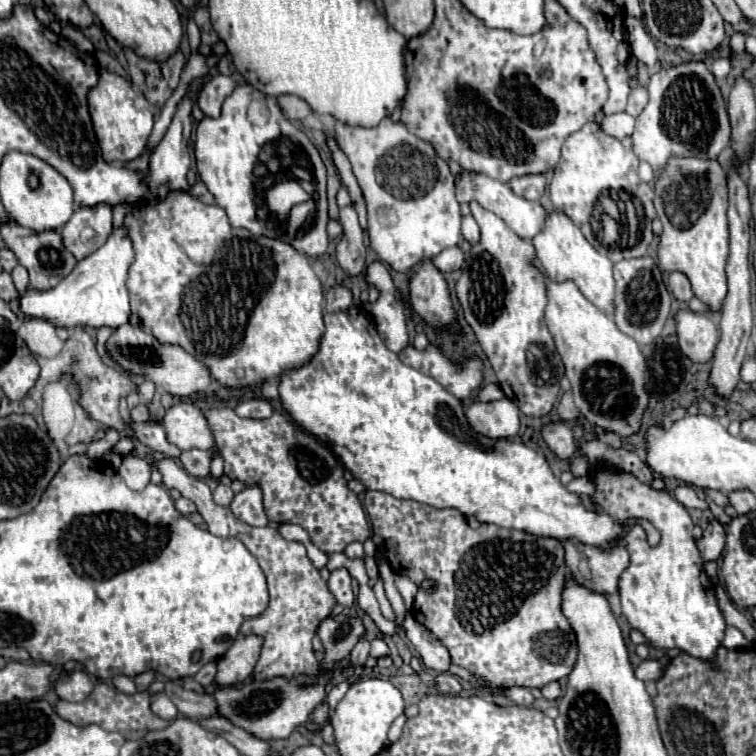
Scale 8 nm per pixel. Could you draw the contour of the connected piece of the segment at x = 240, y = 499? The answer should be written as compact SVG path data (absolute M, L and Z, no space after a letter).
M247 485L241 493L237 493L229 509L237 519L241 519L247 525L265 527L269 523L263 507L263 491L259 485Z

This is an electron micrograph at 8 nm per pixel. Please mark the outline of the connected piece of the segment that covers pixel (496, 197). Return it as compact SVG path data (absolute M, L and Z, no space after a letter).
M461 171L459 179L455 179L455 197L459 203L471 203L477 201L483 209L493 211L495 215L499 215L519 237L523 239L531 239L533 235L537 235L543 227L543 219L545 219L545 209L541 207L541 203L535 201L527 201L523 197L517 197L511 187L507 183L501 183L497 179L489 179L487 175L475 173L475 171Z

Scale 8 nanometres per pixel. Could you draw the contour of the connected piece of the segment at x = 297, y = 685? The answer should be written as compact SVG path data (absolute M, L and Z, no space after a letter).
M323 619L317 635L323 641L323 659L319 661L319 673L317 675L297 675L297 677L273 677L267 681L255 681L247 679L233 687L219 687L213 691L213 699L217 703L217 713L225 717L235 727L241 727L249 731L251 735L257 735L257 739L265 741L277 741L287 739L299 725L303 725L313 709L321 705L327 697L325 687L333 679L333 669L351 653L359 637L363 637L365 627L361 619L349 621L343 631L331 631L331 619Z

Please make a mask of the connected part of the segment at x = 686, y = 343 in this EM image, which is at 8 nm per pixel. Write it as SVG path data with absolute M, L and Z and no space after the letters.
M679 309L673 319L681 351L695 363L707 363L713 357L719 339L711 317L689 309Z

